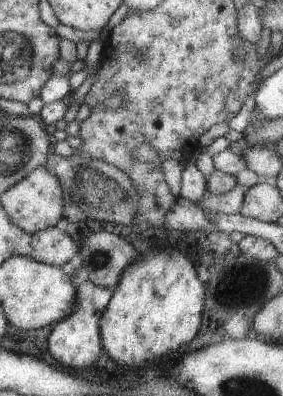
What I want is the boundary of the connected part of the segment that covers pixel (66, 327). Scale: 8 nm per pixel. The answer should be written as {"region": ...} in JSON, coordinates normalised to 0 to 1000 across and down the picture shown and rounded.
{"region":[[[314,707],[272,722],[265,783],[237,803],[187,818],[187,838],[173,848],[173,889],[194,899],[194,909],[208,909],[237,929],[300,929],[371,896],[353,808],[399,740],[399,732],[329,717]]]}

